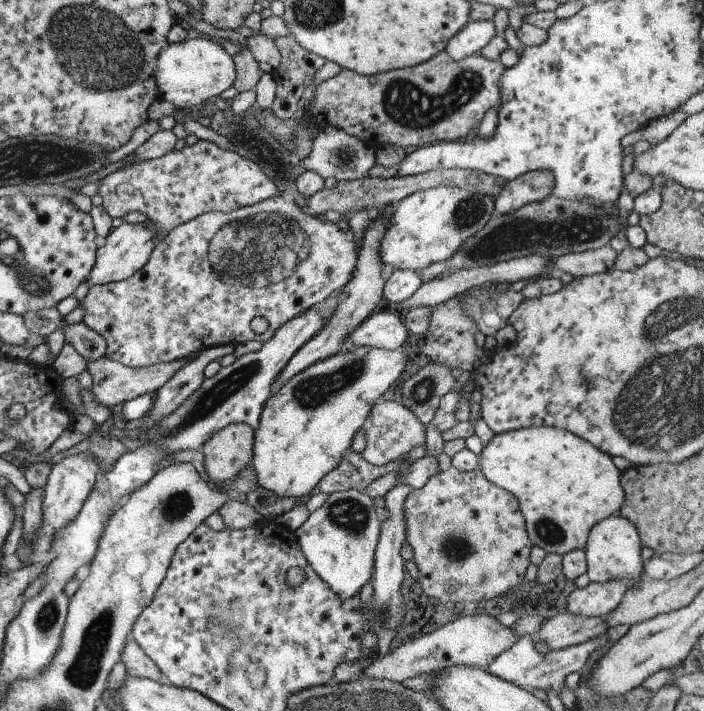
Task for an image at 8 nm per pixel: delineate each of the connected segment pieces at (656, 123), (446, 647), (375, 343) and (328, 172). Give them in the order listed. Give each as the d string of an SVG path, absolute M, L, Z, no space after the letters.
M680 109L670 112L667 116L661 116L655 120L651 120L645 127L639 128L637 131L629 132L621 137L619 144L622 148L632 145L635 141L647 141L650 146L656 146L659 142L663 142L667 136L675 129L685 118L687 118Z
M489 614L466 615L437 628L430 634L407 640L395 650L387 652L385 656L374 656L373 662L363 668L361 677L385 679L398 683L409 680L418 674L433 674L453 664L465 664L471 667L487 666L495 656L511 648L519 636L511 631L510 627L500 624L495 616Z
M379 312L367 316L353 332L349 332L349 336L345 338L345 341L350 341L354 346L369 346L376 349L387 349L392 351L399 349L401 344L406 341L406 331L403 319L398 312Z
M324 126L323 130L315 136L313 146L310 147L309 156L293 166L293 174L299 176L304 170L317 173L323 180L331 176L336 180L357 180L366 174L369 168L375 165L375 148L365 146L353 135L334 129L333 126Z

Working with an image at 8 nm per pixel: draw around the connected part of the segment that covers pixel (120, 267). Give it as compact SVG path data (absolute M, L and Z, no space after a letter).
M149 218L141 224L122 222L116 228L111 229L105 238L105 244L97 247L95 264L93 264L91 272L87 274L87 278L84 280L87 282L89 289L97 284L107 284L129 278L130 275L137 272L147 262L149 255L155 248L153 238L155 238L157 230L161 230L161 228Z

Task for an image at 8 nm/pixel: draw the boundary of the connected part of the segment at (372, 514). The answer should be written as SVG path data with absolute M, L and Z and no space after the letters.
M347 489L328 494L321 506L293 531L303 558L335 592L339 602L358 594L372 578L380 522L373 499L363 491Z

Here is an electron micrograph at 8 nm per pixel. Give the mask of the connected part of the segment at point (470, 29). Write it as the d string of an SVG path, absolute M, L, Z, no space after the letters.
M493 20L468 21L448 40L444 50L449 54L449 58L457 62L461 58L477 54L494 34Z

